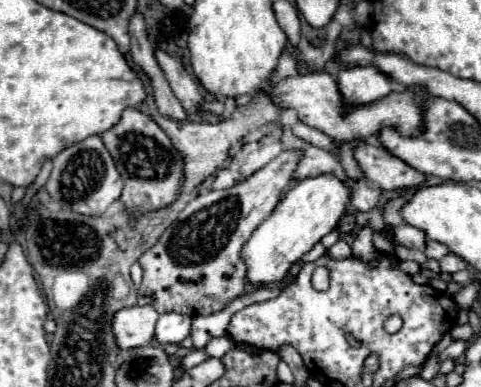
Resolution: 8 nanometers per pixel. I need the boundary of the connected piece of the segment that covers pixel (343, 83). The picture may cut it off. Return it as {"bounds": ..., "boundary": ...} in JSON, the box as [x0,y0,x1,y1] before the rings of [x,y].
{"bounds":[337,67,391,105],"boundary":[[[349,67],[337,75],[345,105],[371,105],[391,93],[391,79],[373,67]]]}

